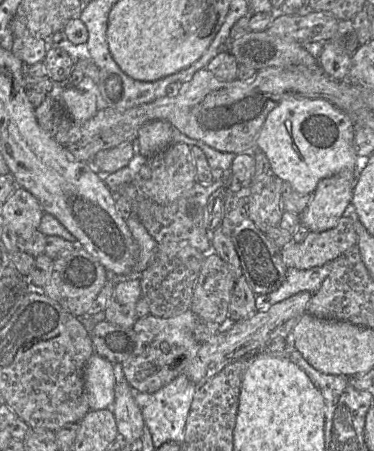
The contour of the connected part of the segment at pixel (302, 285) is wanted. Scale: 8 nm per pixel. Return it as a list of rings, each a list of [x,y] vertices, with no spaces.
[[[331,262],[307,270],[288,268],[285,280],[274,292],[256,295],[255,306],[258,312],[267,311],[277,304],[299,292],[315,293],[322,285],[331,270]]]

